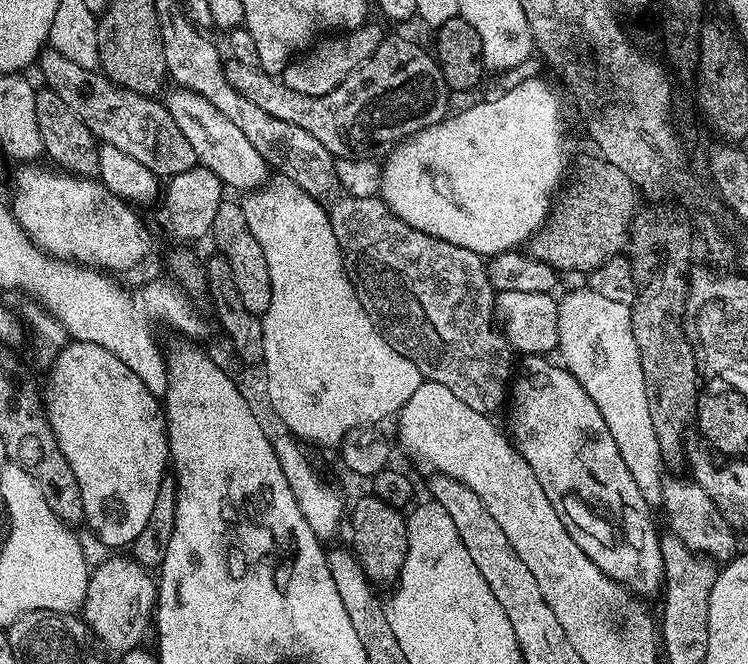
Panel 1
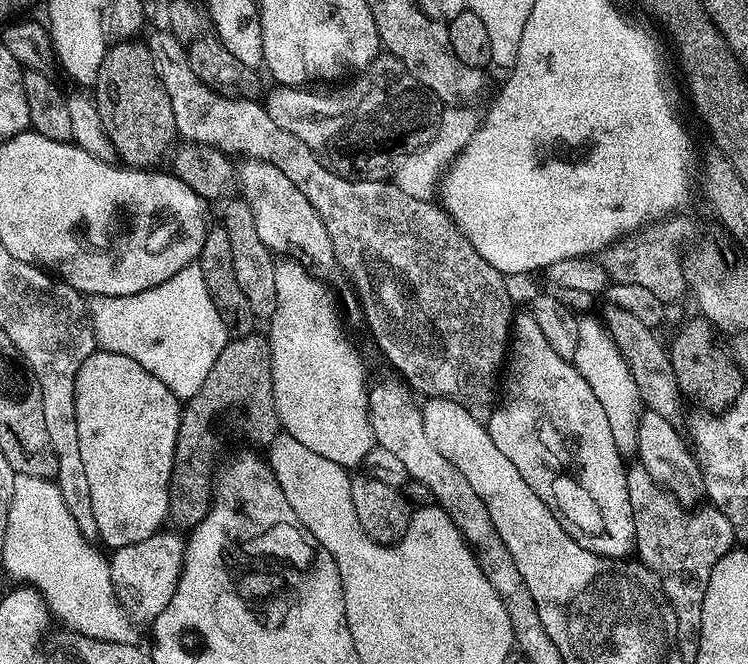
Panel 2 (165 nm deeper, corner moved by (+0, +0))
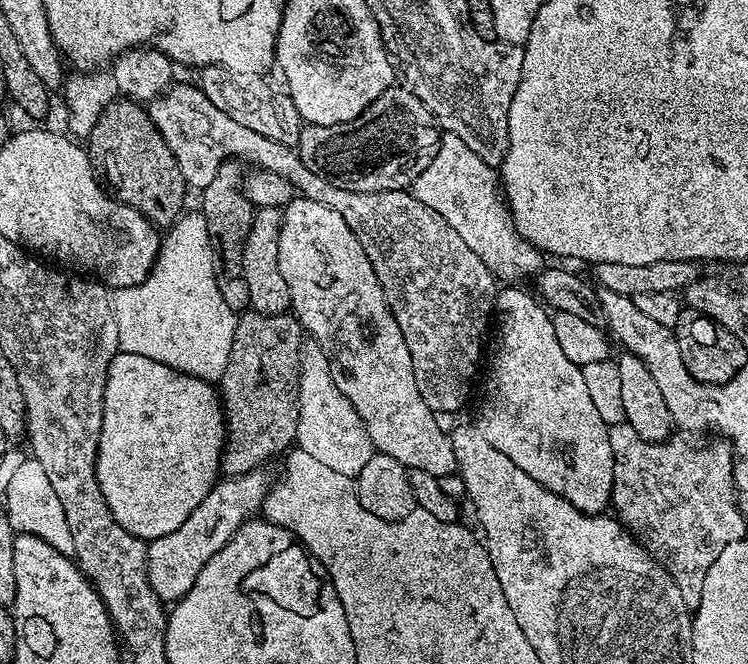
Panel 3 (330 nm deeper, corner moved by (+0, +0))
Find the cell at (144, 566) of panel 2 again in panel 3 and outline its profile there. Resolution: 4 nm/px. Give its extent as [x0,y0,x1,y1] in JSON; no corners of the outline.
[148,470,270,600]

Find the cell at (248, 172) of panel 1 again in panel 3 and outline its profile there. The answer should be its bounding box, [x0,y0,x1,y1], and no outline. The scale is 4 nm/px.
[278,195,456,477]

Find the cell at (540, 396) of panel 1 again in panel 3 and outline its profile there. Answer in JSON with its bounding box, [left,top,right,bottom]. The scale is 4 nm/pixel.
[474,286,614,514]

